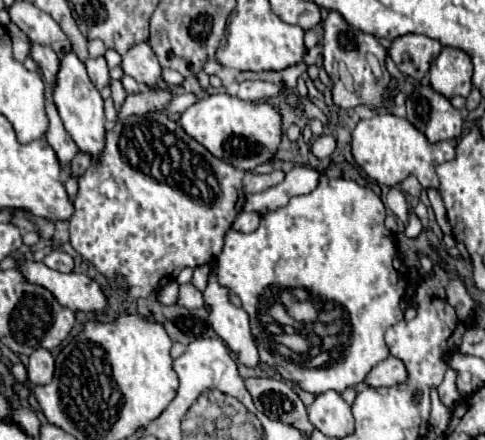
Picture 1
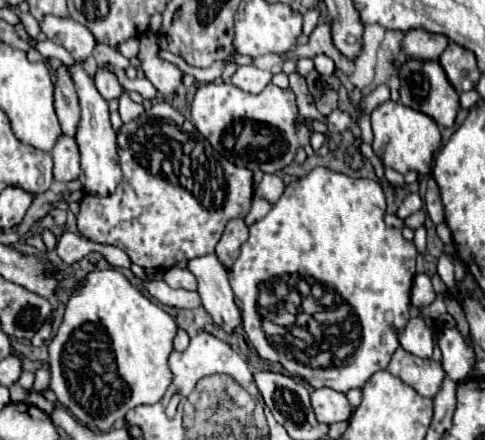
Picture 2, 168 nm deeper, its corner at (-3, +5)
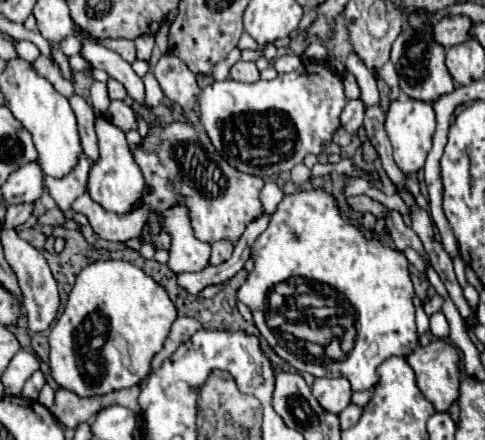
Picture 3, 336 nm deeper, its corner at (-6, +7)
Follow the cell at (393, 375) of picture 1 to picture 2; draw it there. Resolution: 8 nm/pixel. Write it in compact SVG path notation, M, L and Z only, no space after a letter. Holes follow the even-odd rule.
M405 349L395 351L391 363L387 365L387 371L397 375L403 383L411 385L419 395L431 399L437 395L445 379L445 371L439 361L415 357Z

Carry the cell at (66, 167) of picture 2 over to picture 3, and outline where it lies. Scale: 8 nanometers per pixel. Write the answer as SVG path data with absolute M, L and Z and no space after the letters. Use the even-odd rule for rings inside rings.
M82 153L80 159L78 159L78 163L76 163L76 167L74 167L68 175L64 175L64 177L60 177L60 179L56 179L56 177L46 177L46 185L48 185L50 197L58 203L58 207L60 207L62 211L70 209L72 201L86 191L88 171L90 171L90 163L88 163L86 155Z

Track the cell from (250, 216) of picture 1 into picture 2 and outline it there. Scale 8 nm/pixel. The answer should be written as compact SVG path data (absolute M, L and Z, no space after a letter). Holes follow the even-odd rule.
M231 219L227 223L227 227L215 247L215 255L221 259L221 265L225 269L229 269L235 263L239 249L247 241L247 237L249 237L249 229L243 219Z

